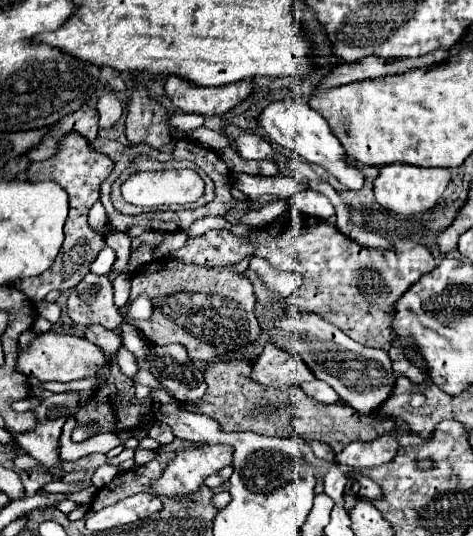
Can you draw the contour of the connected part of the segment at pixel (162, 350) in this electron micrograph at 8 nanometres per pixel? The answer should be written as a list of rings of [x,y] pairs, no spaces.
[[[180,343],[148,345],[150,371],[178,401],[196,401],[206,393],[206,383],[200,367],[190,361],[186,347]]]

